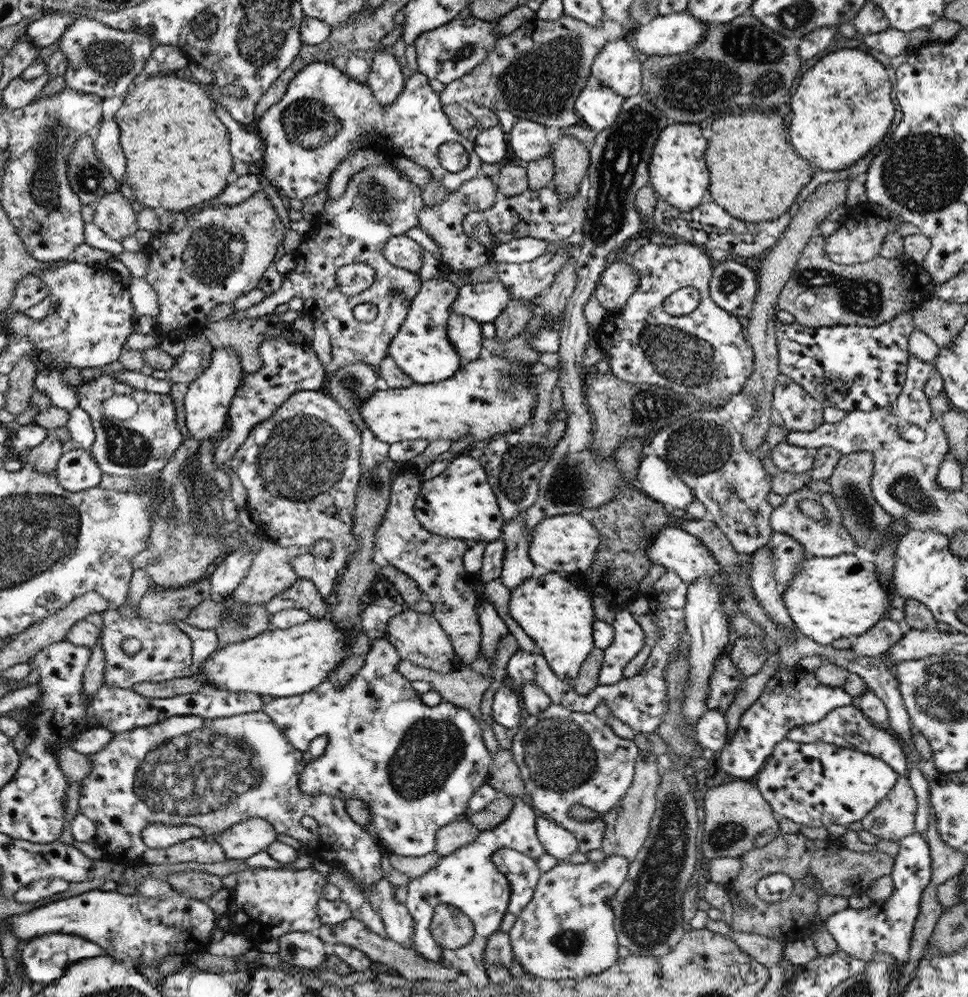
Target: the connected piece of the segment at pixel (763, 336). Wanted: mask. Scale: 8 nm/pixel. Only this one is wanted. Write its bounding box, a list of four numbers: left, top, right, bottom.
[739,178,852,454]

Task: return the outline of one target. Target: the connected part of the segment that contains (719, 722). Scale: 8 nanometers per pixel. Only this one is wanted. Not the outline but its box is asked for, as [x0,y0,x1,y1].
[695,709,728,751]

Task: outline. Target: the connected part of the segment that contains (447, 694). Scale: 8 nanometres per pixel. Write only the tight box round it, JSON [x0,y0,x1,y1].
[399,661,499,756]

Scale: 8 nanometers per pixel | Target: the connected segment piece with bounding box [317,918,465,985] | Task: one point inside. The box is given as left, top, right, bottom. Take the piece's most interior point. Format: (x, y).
(354, 933)

